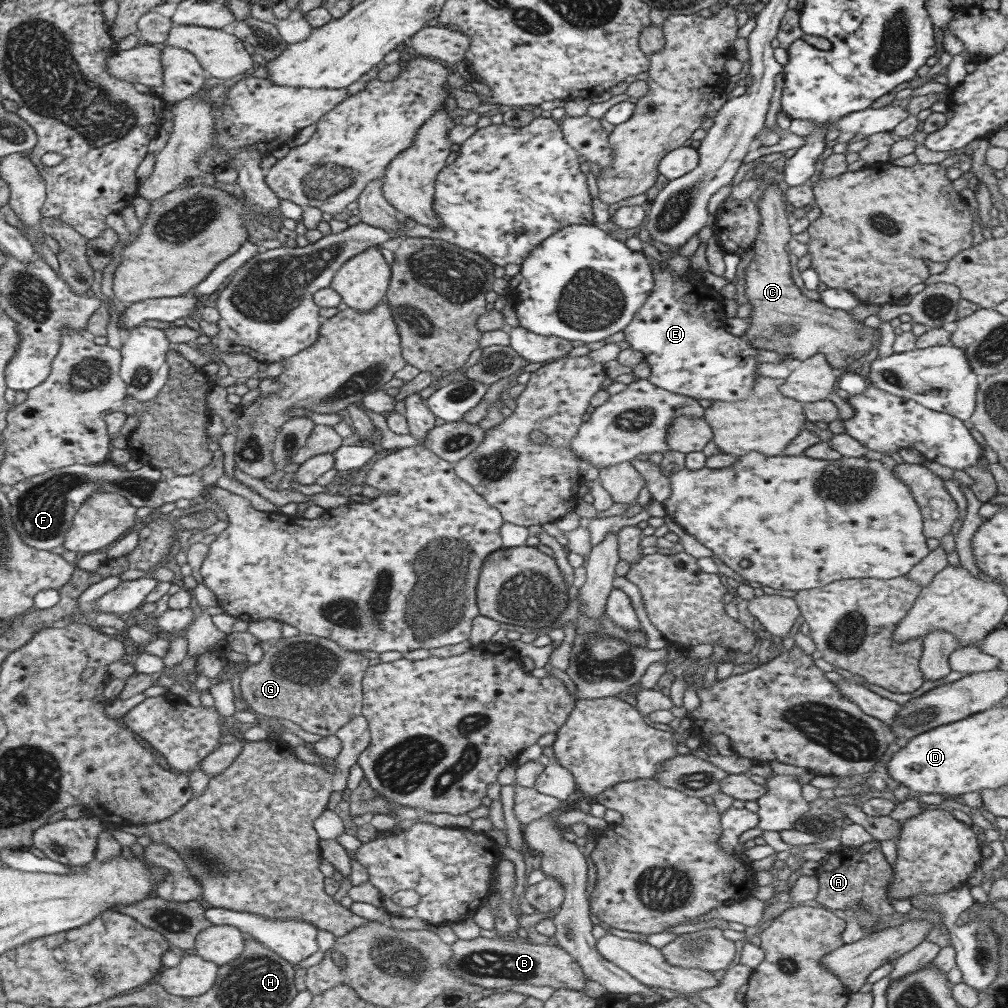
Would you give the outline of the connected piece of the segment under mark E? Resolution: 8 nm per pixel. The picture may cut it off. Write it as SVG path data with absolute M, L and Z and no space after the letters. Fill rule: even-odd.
M650 257L647 259L653 277L653 286L628 325L620 331L623 332L624 340L629 344L629 348L643 354L648 361L649 382L657 388L695 400L703 398L710 401L735 402L749 397L754 380L761 377L755 373L757 364L761 362L755 359L754 349L757 348L751 346L743 336L737 337L725 331L721 295L704 281L704 275L697 274L689 266L679 276L673 276L667 266L659 267L658 262Z

